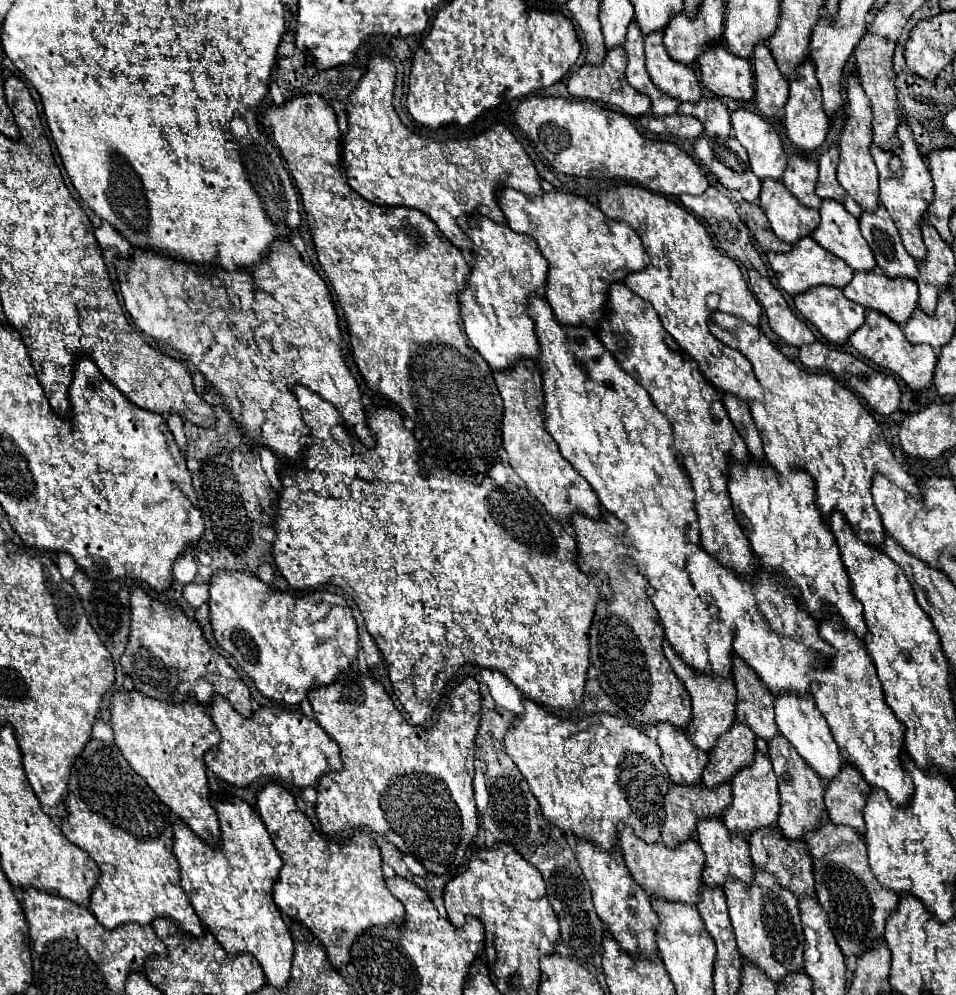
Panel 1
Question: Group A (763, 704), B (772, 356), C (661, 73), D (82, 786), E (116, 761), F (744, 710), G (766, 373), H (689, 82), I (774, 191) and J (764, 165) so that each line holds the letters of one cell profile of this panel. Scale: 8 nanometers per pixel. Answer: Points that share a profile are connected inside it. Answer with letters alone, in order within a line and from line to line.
A F
B G
C H
D E
I
J

